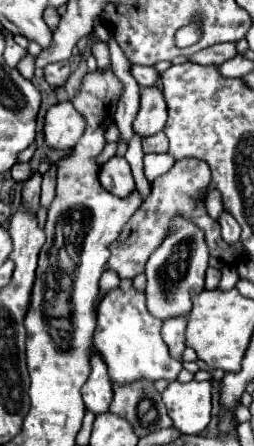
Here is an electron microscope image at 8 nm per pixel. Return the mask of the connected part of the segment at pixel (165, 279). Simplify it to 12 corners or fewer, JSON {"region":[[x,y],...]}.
{"region":[[174,217],[146,263],[148,311],[188,313],[210,253],[202,229]]}

